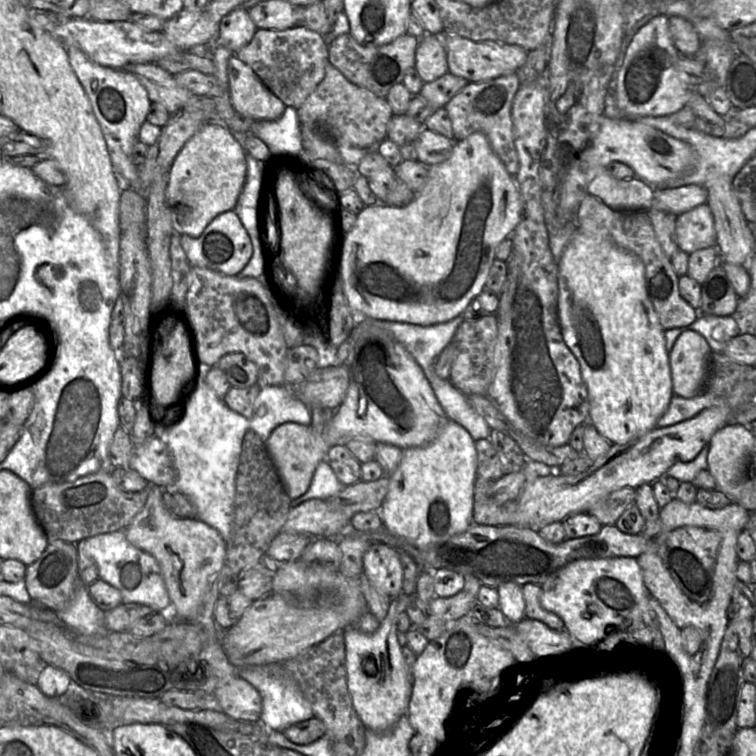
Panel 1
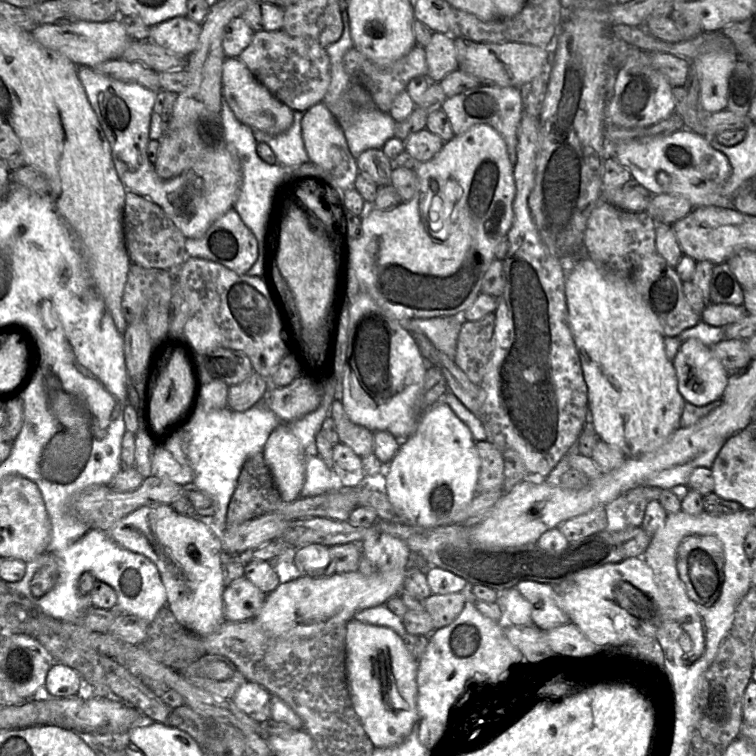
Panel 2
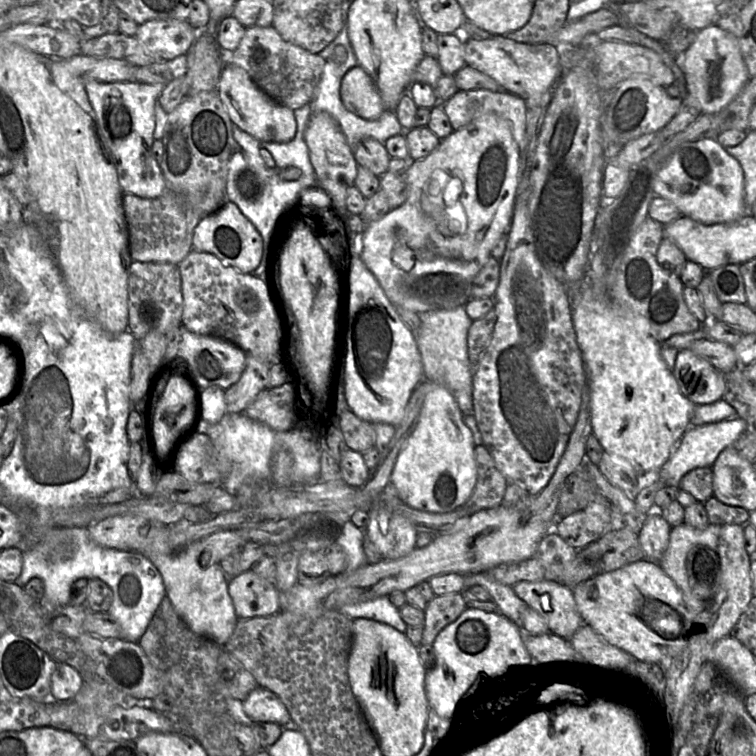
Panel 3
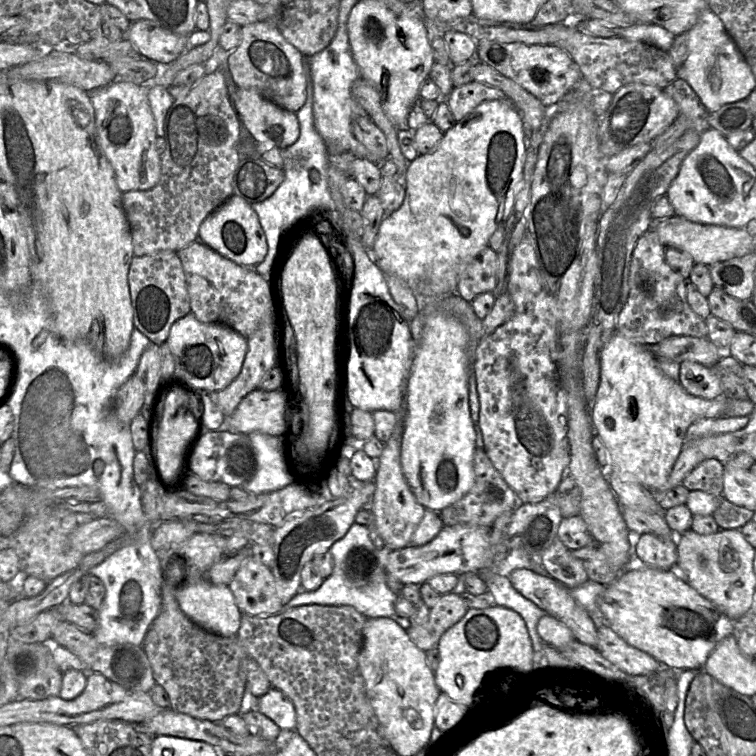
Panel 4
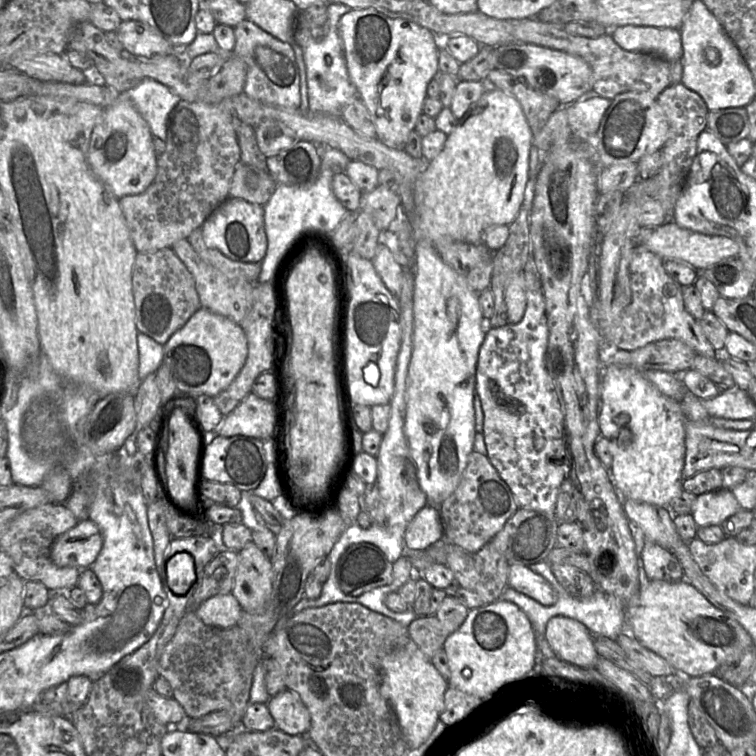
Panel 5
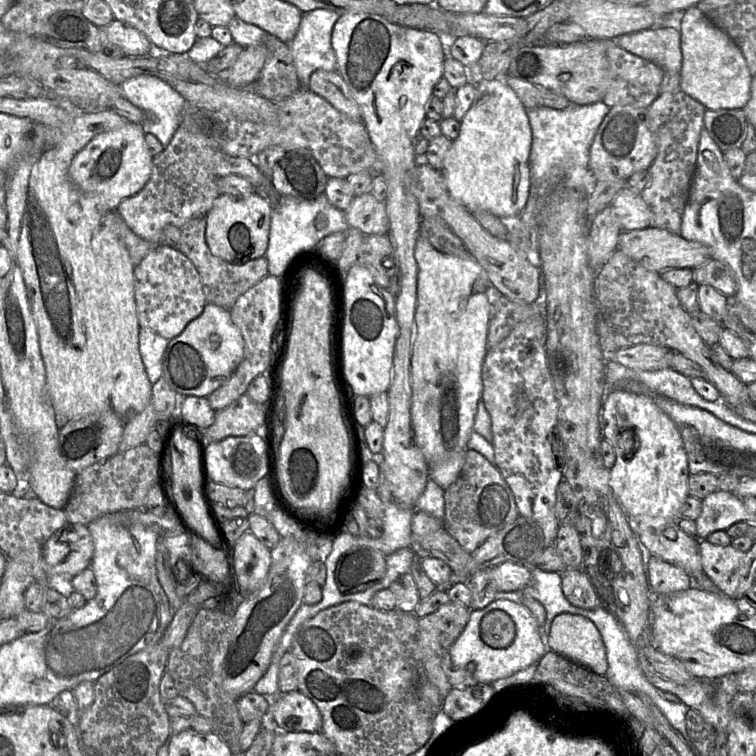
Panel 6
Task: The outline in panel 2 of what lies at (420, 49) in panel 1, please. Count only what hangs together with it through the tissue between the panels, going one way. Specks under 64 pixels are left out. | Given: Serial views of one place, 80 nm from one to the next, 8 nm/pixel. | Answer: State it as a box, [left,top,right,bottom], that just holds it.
[424,32,458,82]

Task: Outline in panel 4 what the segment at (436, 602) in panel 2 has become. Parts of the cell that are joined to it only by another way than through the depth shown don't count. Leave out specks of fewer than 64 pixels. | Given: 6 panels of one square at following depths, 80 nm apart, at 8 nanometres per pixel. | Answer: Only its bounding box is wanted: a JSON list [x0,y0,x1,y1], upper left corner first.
[408,594,468,651]

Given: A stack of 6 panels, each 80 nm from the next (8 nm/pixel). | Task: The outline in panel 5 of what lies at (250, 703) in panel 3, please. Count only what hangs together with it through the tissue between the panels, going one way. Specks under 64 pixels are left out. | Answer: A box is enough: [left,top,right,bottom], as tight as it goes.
[266,690,310,735]

